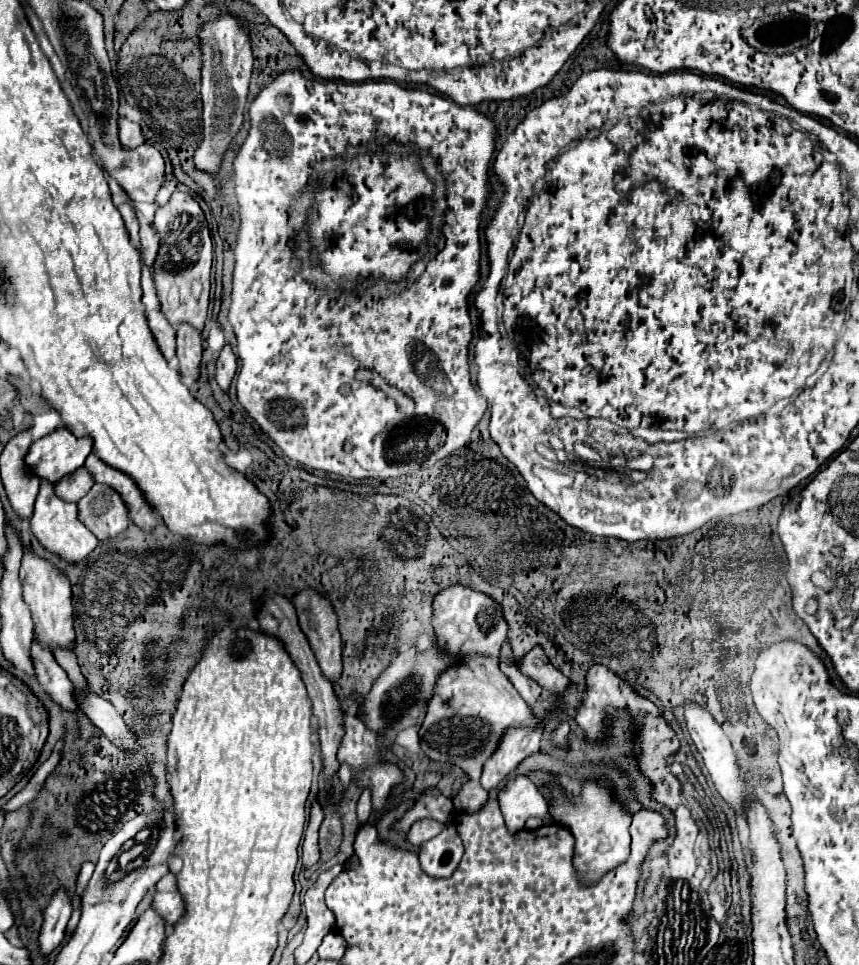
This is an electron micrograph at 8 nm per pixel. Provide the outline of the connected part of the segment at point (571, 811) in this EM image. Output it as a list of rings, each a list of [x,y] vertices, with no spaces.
[[[587,782],[581,788],[581,800],[569,802],[561,794],[555,794],[555,802],[549,808],[555,820],[561,820],[561,824],[569,826],[573,830],[575,848],[573,856],[573,868],[577,872],[577,880],[583,886],[593,886],[597,880],[601,880],[603,874],[617,868],[621,862],[629,858],[631,852],[631,836],[629,836],[629,824],[631,814],[623,812],[613,800],[611,790],[603,788],[599,784]]]

